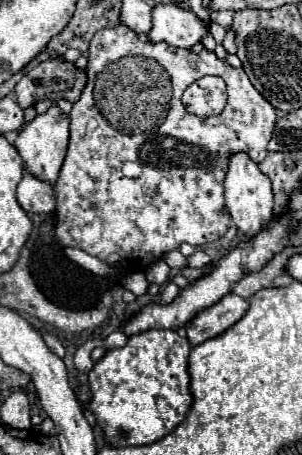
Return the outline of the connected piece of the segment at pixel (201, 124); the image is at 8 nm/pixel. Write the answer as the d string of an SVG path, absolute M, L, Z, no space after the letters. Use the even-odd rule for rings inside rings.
M123 23L113 27L113 29L101 29L95 33L95 37L89 43L89 51L87 51L87 85L79 97L79 101L73 103L73 109L69 113L71 117L71 141L69 141L69 149L67 149L67 157L65 163L59 171L59 177L55 181L55 195L57 195L57 227L55 227L55 235L57 241L61 243L61 247L77 247L101 261L107 261L111 265L119 265L123 273L135 273L135 271L145 271L151 263L159 261L163 257L163 253L179 249L181 243L189 243L193 247L197 245L205 245L211 241L217 241L219 237L225 235L227 227L229 227L229 213L225 207L225 197L223 197L223 177L227 173L227 161L231 157L231 153L247 153L255 163L261 163L267 157L267 143L273 135L273 127L275 127L275 109L273 105L251 85L249 77L245 75L245 71L241 67L231 67L227 61L221 61L213 51L199 51L193 53L191 49L179 49L179 47L171 47L167 43L143 43L137 39L137 35L127 29ZM167 73L171 79L171 89L173 89L173 99L171 99L171 107L167 111ZM205 75L217 75L227 83L227 105L223 109L221 115L217 117L197 117L187 113L187 109L181 103L181 95L183 91L197 79L205 77ZM133 161L141 167L141 177L137 179L129 179L123 175L123 163Z

